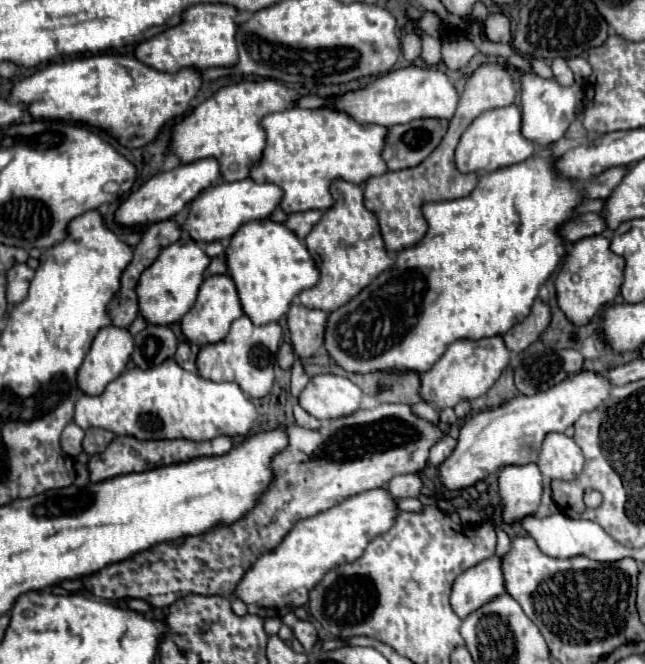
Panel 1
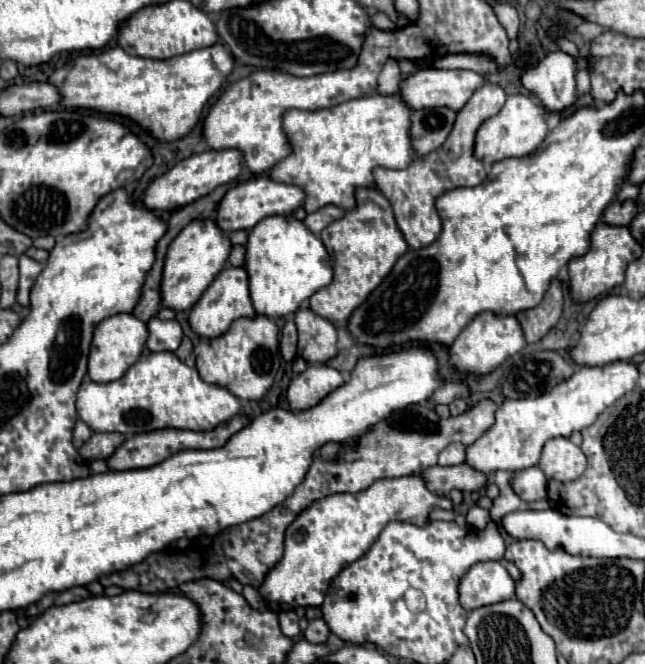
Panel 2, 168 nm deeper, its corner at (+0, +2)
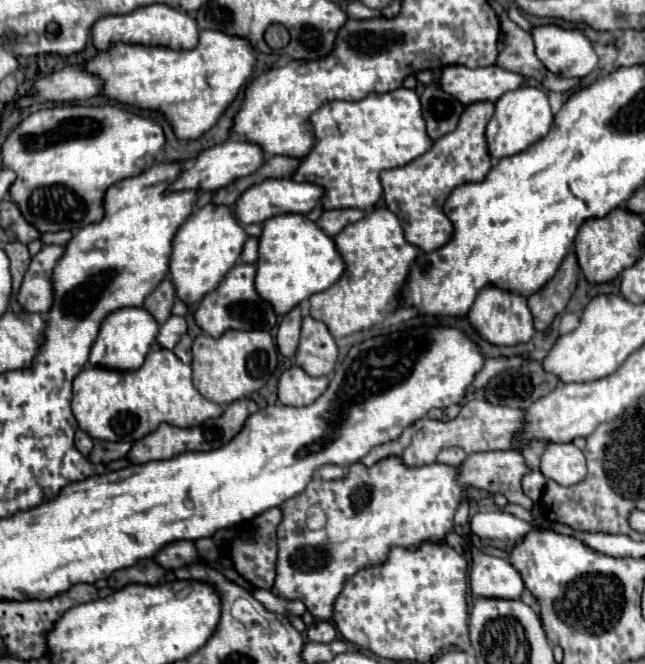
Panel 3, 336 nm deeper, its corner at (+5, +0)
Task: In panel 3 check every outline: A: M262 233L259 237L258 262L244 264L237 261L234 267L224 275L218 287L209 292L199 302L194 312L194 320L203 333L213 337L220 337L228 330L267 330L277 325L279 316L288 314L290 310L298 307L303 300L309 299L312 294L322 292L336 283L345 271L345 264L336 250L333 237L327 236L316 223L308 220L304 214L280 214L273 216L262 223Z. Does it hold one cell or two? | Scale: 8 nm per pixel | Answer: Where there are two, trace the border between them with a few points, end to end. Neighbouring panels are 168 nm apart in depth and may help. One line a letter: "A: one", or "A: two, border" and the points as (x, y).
A: two, border (254, 262), (254, 288), (279, 315)

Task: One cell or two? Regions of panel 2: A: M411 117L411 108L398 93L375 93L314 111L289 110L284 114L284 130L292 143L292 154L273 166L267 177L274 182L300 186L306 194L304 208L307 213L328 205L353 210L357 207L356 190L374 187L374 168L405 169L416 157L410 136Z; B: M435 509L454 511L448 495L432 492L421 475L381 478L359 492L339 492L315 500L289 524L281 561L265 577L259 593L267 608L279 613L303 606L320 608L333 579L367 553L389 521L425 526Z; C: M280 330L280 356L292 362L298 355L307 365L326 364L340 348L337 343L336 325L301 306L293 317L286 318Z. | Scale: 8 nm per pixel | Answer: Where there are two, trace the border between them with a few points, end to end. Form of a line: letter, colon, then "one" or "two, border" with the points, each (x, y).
A: one
B: one
C: two, border (292, 317), (297, 331), (297, 355)

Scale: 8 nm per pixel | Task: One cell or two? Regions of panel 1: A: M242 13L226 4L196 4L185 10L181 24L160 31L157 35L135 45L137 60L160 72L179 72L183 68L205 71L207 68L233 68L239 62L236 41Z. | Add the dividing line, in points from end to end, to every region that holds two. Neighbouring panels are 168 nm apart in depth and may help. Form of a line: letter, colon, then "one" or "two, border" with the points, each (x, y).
A: one

